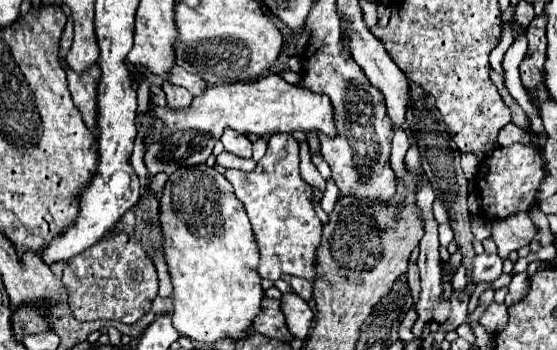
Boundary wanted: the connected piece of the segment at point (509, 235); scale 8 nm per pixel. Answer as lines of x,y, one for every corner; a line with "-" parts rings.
519,213
505,217
503,221
493,221
491,237
499,249
497,255
501,259
507,259
511,251
517,251
531,243
531,239
535,237
535,227
529,219
529,213

